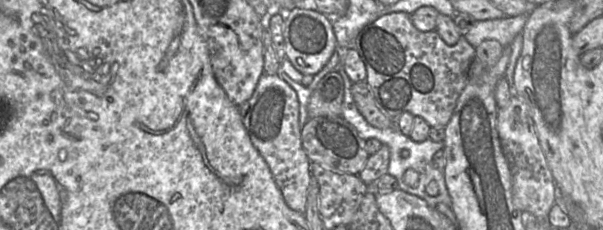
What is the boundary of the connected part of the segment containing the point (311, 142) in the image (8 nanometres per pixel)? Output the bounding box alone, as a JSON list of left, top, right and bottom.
[301,115,369,175]

